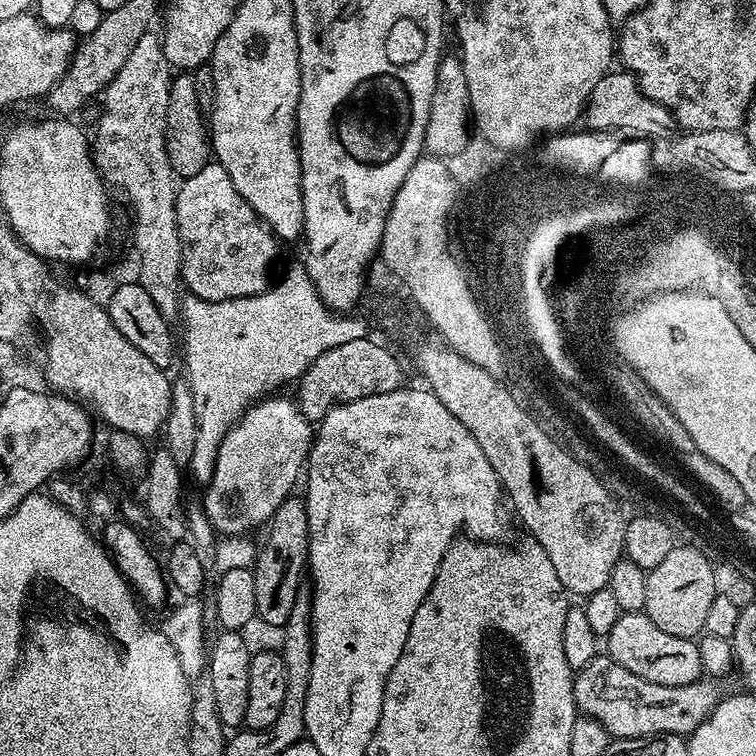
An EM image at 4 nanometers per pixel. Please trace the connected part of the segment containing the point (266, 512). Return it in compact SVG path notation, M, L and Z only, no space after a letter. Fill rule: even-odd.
M272 394L261 398L240 415L232 429L222 438L216 455L216 465L211 480L207 481L202 497L204 512L210 518L213 528L225 537L243 536L251 533L251 528L267 525L274 510L293 495L292 487L296 479L301 479L302 469L308 459L308 452L314 443L314 428L302 414L295 399Z

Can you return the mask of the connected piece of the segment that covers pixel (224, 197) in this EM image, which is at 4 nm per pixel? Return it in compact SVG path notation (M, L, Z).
M209 162L206 166L202 166L202 170L198 170L198 174L183 177L182 183L176 189L176 221L178 222L180 249L182 250L182 258L184 259L180 263L182 284L191 295L202 298L203 300L233 300L234 298L253 296L259 292L268 291L270 281L273 279L272 267L276 264L277 238L272 229L265 224L264 219L253 210L250 202L246 202L246 198L242 198L242 194L238 194L238 189L234 186L234 182L230 182L230 174L226 174L226 170L221 164Z

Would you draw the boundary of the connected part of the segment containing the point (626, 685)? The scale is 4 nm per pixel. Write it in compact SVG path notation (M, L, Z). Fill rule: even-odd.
M598 654L585 668L575 673L572 681L576 711L580 716L588 716L597 720L608 731L609 737L617 740L642 740L650 736L691 736L699 724L705 720L709 712L715 710L722 699L712 684L697 682L686 686L658 686L654 682L646 682L638 674L630 674L618 662L614 662L607 654Z

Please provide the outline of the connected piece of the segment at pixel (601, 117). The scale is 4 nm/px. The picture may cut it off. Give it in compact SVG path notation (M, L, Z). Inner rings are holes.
M627 70L609 71L607 76L594 86L592 97L584 106L582 113L582 124L585 129L593 133L602 132L625 132L623 135L638 140L655 141L664 138L674 128L674 117L667 108L663 108L658 102L654 102L642 91L637 77ZM670 131L670 132L668 132Z

